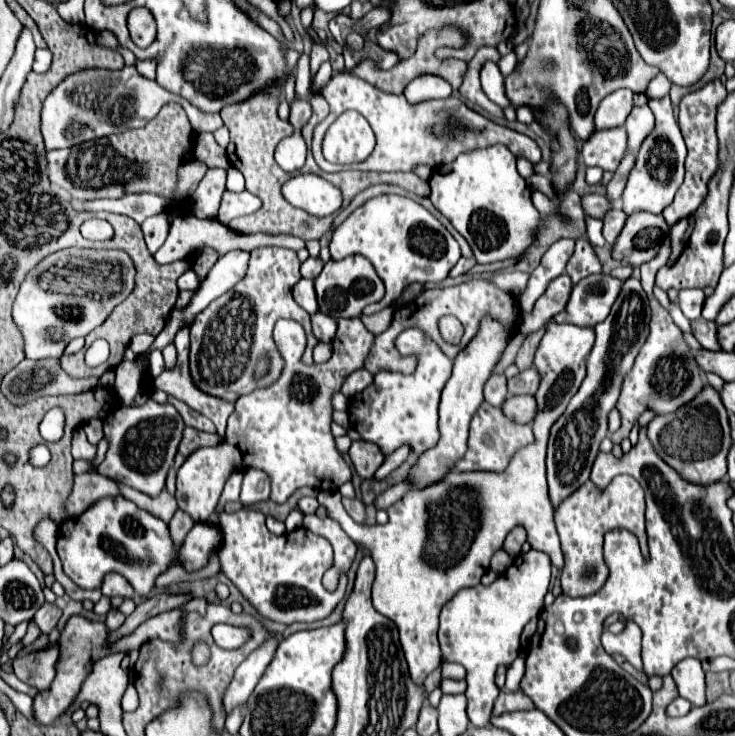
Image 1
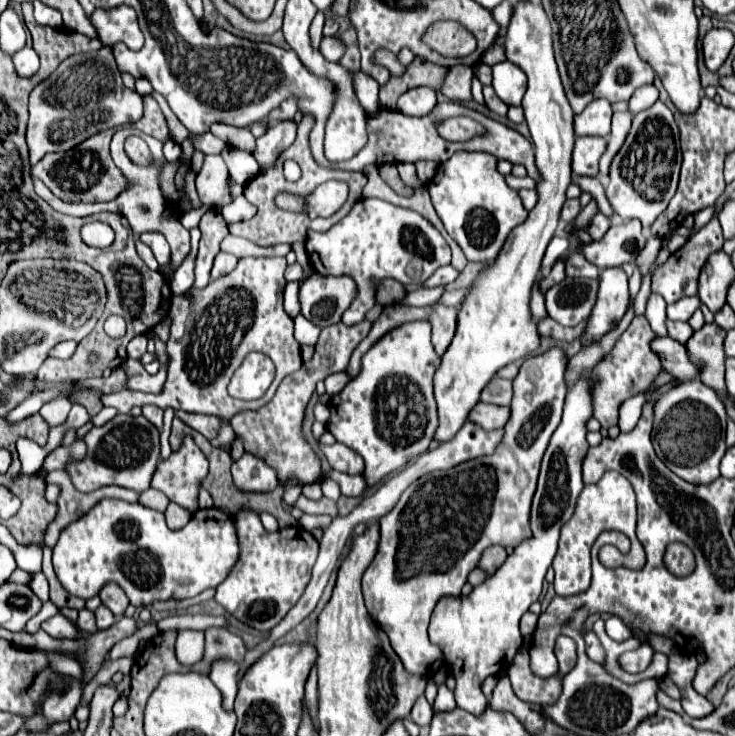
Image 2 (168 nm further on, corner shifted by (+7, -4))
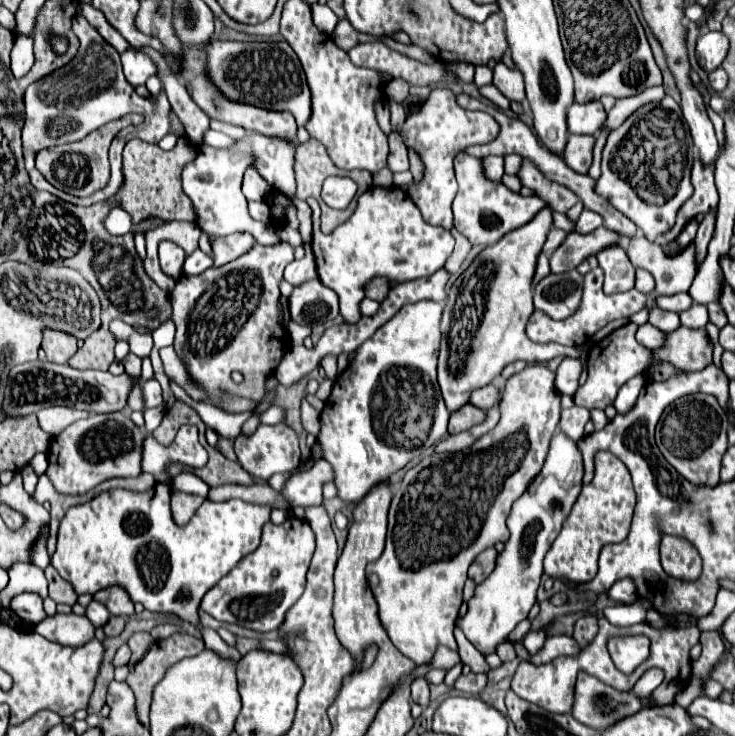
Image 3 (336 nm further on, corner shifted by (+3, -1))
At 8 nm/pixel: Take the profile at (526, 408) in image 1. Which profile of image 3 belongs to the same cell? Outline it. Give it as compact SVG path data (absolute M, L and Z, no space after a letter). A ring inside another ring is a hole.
M465 404L463 408L459 408L457 412L451 414L451 418L449 418L449 434L469 430L469 428L481 424L481 420L485 420L485 410L473 408L473 404Z

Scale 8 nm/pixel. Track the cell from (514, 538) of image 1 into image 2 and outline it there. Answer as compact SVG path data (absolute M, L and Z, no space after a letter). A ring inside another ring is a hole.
M487 547L479 559L479 569L487 571L487 575L493 575L501 565L503 561L507 559L507 553L503 547Z

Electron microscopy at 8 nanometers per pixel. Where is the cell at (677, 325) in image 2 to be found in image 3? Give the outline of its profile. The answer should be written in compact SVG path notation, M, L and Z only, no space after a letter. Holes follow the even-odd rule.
M657 306L649 314L649 324L657 326L663 332L673 332L673 328L679 328L681 326L677 312L665 312L665 310L657 308Z

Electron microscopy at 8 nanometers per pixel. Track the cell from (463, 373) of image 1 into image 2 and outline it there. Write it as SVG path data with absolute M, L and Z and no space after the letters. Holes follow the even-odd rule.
M517 1L513 7L513 15L509 21L509 29L507 29L507 41L505 41L505 55L507 61L515 63L517 67L521 67L521 71L527 75L529 79L529 87L527 93L523 97L523 109L525 109L525 121L529 125L531 131L531 141L535 145L535 161L537 161L537 169L541 175L541 183L537 185L539 191L539 203L529 211L529 217L525 223L517 225L505 245L501 247L497 259L487 265L485 269L479 271L477 279L471 283L463 303L457 309L457 329L453 335L451 345L447 347L445 355L441 357L441 365L435 371L435 399L437 399L437 407L439 407L439 429L435 433L435 441L443 443L453 439L453 435L459 431L459 427L467 421L469 411L477 405L479 401L479 393L481 389L491 381L491 377L505 365L523 359L527 355L531 355L533 351L539 349L541 339L537 335L537 327L535 321L531 317L531 309L529 309L529 297L531 297L531 287L537 281L537 273L541 267L541 259L543 253L551 241L551 237L555 235L555 229L559 225L559 213L561 213L561 203L565 203L565 189L571 183L571 167L569 167L569 159L571 159L571 151L573 151L573 141L575 141L575 133L573 133L573 109L565 97L565 89L557 71L557 63L553 57L553 39L551 39L551 25L549 19L543 11L541 5L533 5L531 1Z

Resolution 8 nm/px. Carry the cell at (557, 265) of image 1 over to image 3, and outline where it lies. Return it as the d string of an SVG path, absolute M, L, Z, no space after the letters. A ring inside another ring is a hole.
M553 228L551 232L549 232L549 236L547 236L547 242L545 242L545 246L543 246L543 252L547 254L547 256L551 256L561 244L563 244L563 240L565 240L565 232L563 230L557 230L557 228Z

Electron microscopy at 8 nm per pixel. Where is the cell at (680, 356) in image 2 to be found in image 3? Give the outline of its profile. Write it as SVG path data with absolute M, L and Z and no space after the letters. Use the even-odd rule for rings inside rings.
M643 324L637 330L637 342L649 350L661 348L661 344L665 344L665 334L659 328L653 328L651 324Z

